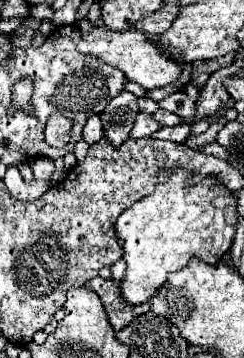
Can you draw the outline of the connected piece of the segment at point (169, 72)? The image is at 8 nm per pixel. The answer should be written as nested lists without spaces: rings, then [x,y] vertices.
[[[92,27],[90,33],[84,33],[82,35],[82,41],[78,43],[78,51],[84,53],[84,55],[92,55],[116,69],[120,69],[126,79],[138,83],[140,87],[144,87],[146,91],[150,89],[162,89],[166,85],[174,85],[176,91],[184,91],[180,83],[180,75],[182,75],[182,69],[180,65],[172,63],[170,59],[164,59],[160,55],[160,51],[156,51],[156,45],[140,31],[108,31],[106,27]]]

